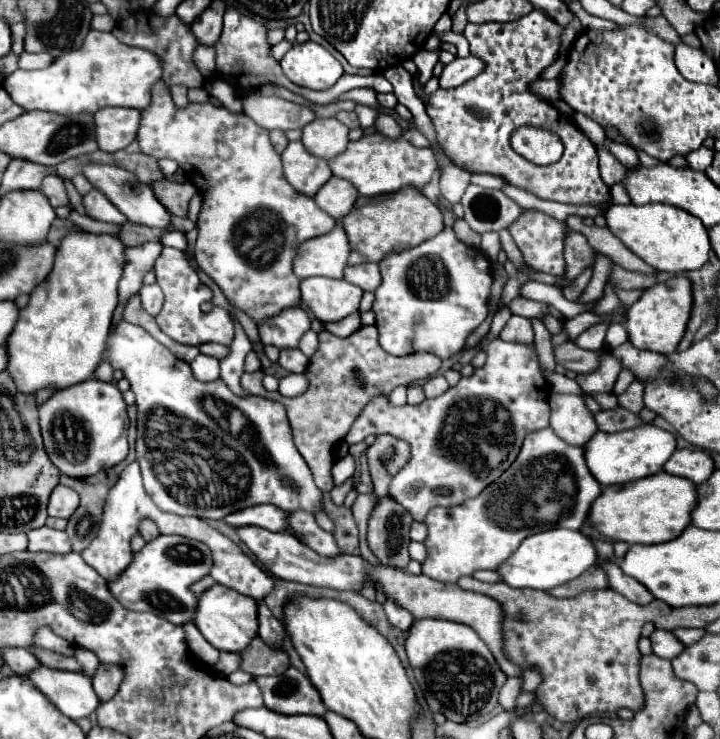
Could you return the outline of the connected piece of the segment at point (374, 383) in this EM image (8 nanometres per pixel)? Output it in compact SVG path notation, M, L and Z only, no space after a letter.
M362 325L358 331L344 339L332 335L330 331L318 333L318 349L308 359L308 367L304 371L308 379L308 389L298 397L284 397L278 391L266 391L262 387L262 371L244 373L240 385L252 395L280 401L286 407L294 445L308 463L314 475L314 483L322 491L332 491L332 467L336 463L336 445L344 441L346 433L350 431L362 409L374 397L390 395L398 385L412 385L420 379L432 377L440 367L442 359L424 351L408 353L404 357L388 355L378 343L376 327Z

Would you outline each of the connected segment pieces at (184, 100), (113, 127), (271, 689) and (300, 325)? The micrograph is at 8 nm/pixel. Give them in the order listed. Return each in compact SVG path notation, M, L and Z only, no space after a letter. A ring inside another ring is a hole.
M172 87L170 95L172 95L172 101L174 101L174 105L178 109L184 109L186 105L190 105L190 101L188 101L188 89L186 87Z
M108 107L96 111L96 141L100 141L100 149L114 153L128 147L138 135L140 115L142 111L132 107Z
M294 665L286 669L284 675L262 675L254 677L264 695L264 705L276 713L284 715L324 715L328 709L312 685L308 675L300 673Z
M286 307L278 315L266 317L264 323L258 325L260 339L264 345L298 347L298 341L304 331L310 329L310 317L302 307Z

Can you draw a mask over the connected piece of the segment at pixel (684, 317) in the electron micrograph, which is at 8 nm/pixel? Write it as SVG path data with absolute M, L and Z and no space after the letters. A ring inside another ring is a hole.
M678 275L664 283L656 283L656 287L646 289L642 297L626 313L624 325L628 331L628 341L634 347L642 347L662 355L674 353L676 345L680 343L686 331L690 307L692 307L692 293L690 293L690 281L686 277Z

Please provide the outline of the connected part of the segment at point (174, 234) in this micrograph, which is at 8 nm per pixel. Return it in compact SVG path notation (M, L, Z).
M166 231L166 233L162 233L160 243L168 245L168 247L176 247L180 251L186 249L186 237L180 231Z

